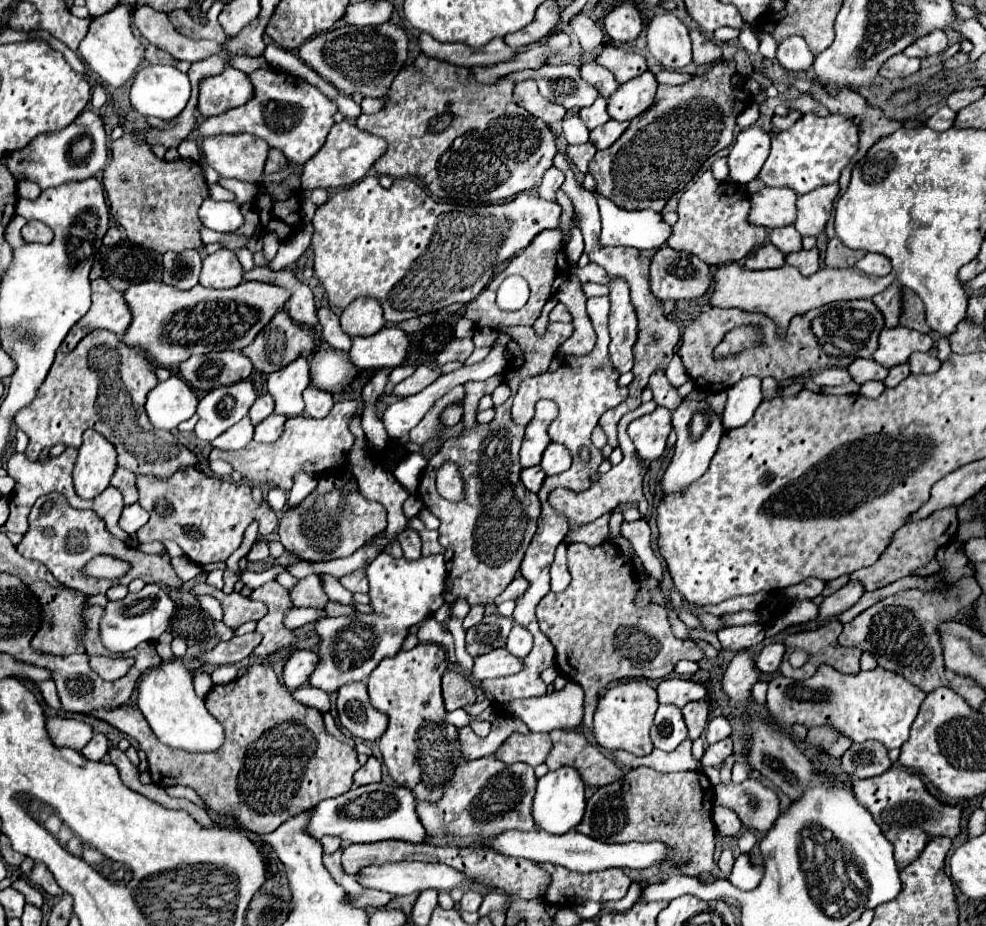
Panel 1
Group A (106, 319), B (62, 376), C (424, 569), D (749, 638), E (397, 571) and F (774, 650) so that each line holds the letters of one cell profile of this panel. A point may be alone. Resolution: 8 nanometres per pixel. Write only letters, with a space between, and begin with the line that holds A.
A
B
C E
D
F

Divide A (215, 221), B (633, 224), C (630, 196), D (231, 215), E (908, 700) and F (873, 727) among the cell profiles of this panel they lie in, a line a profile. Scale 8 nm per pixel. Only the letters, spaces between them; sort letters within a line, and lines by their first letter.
A D
B
C
E F

